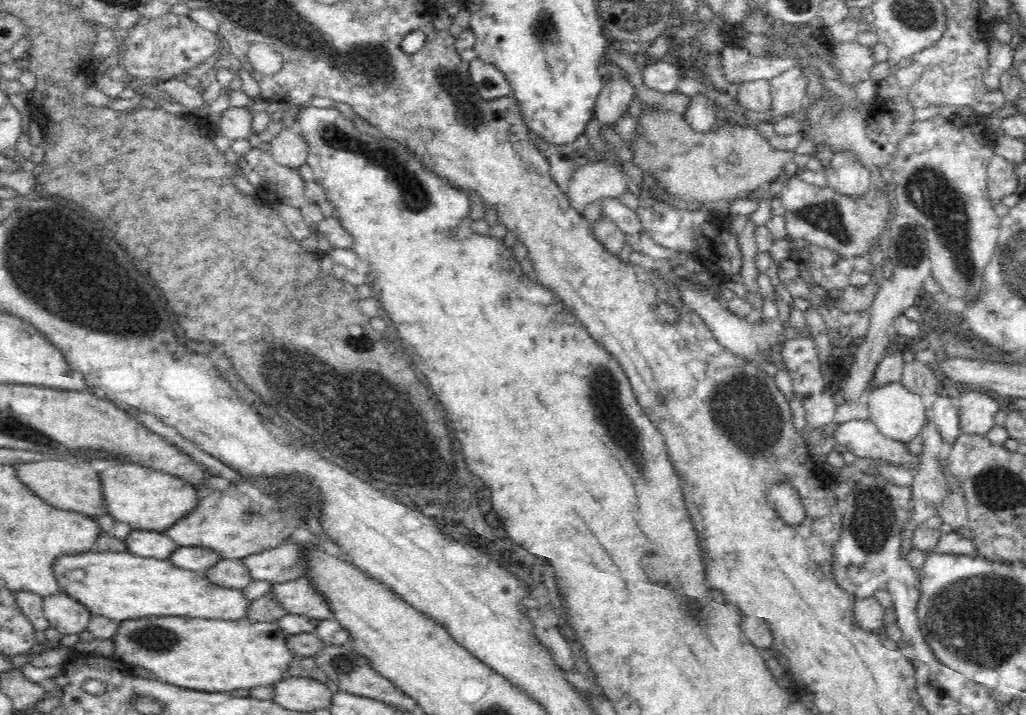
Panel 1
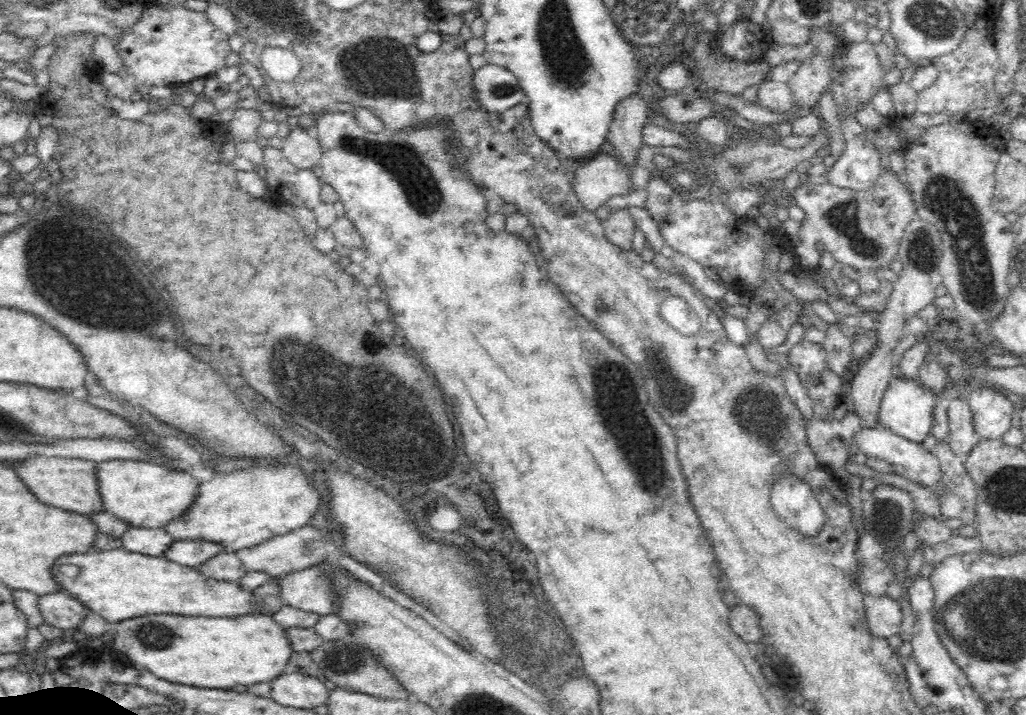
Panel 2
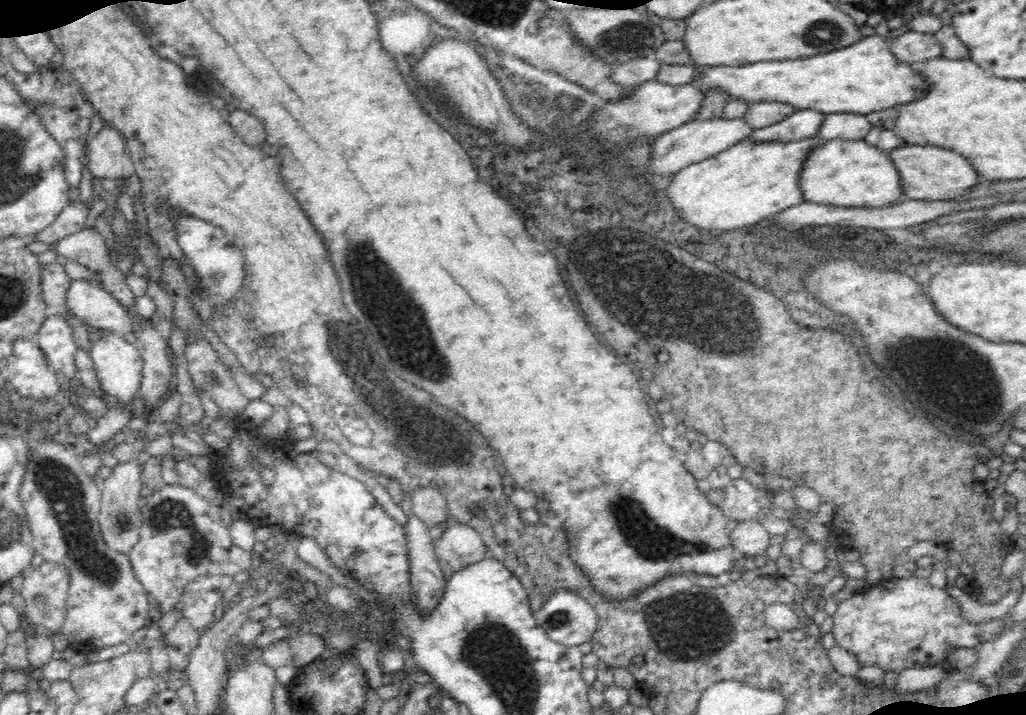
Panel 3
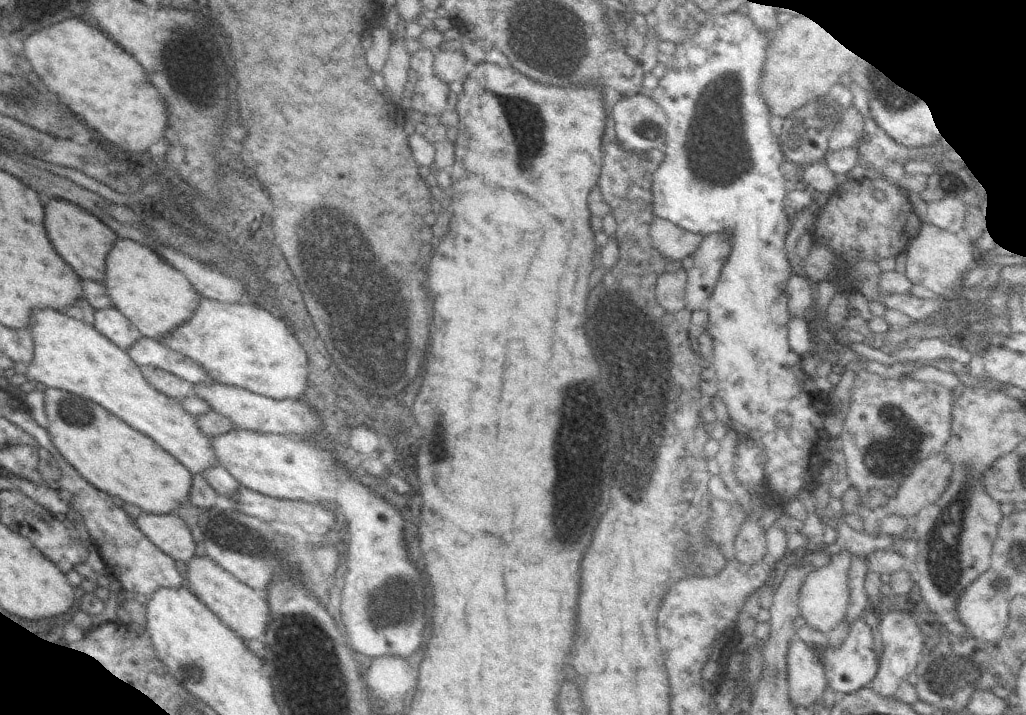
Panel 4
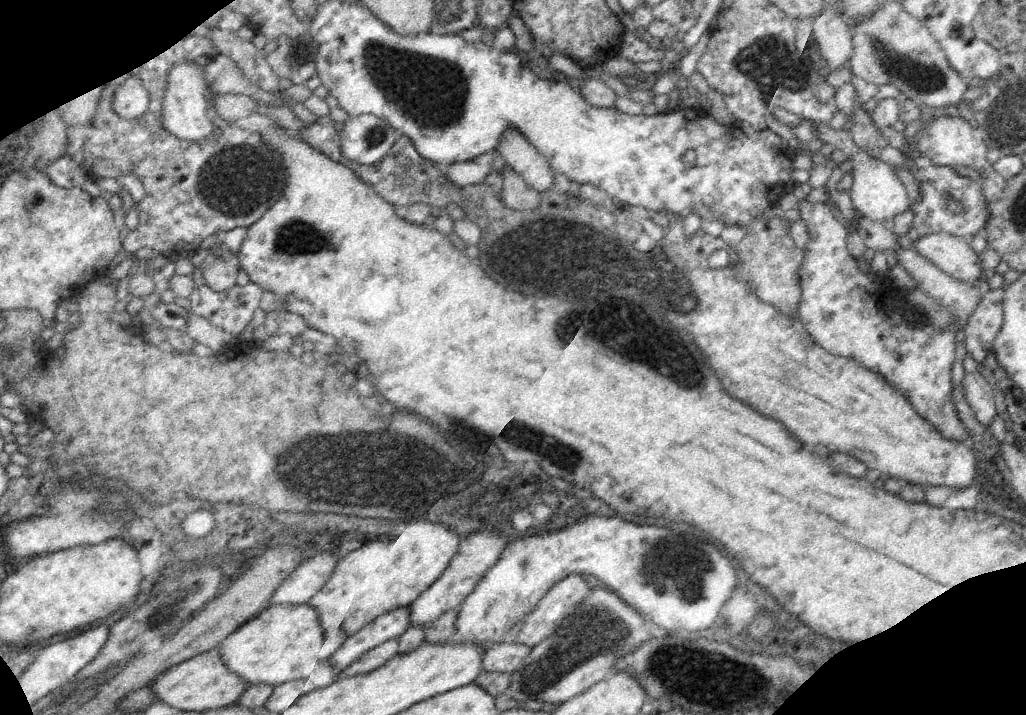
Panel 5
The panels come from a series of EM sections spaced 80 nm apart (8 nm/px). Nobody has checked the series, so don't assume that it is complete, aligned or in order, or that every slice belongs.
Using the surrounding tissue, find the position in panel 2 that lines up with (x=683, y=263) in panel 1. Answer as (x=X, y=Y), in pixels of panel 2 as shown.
(x=695, y=267)

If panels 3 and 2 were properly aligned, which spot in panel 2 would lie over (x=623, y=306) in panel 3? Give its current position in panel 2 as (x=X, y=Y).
(x=397, y=394)

